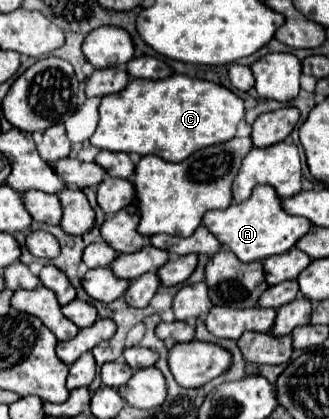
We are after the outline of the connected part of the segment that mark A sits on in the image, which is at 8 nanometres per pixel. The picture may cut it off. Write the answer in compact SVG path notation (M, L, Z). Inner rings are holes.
M257 186L253 188L253 194L249 200L241 204L231 204L225 210L209 210L203 216L203 226L223 244L229 246L229 250L241 260L241 262L255 262L265 260L275 254L289 252L295 242L311 228L311 224L301 216L291 216L283 212L279 206L281 200L269 186Z

